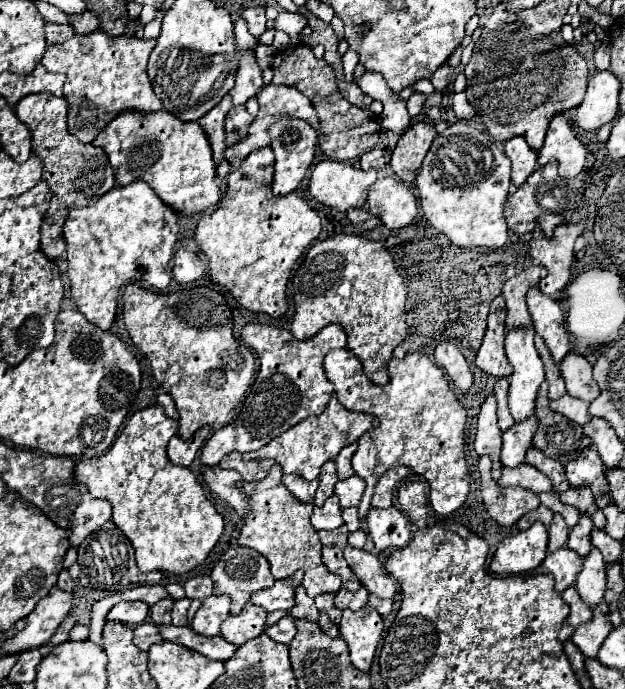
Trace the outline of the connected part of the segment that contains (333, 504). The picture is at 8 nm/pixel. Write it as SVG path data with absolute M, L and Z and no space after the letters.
M330 496L322 508L314 508L312 512L312 526L316 530L336 530L342 524L342 510L338 506L336 496Z

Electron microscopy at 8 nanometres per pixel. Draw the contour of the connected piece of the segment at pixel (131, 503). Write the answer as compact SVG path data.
M162 406L144 408L126 422L126 426L122 428L116 442L108 448L106 454L98 458L82 458L74 468L76 480L86 484L92 496L104 498L112 504L114 508L112 522L132 542L136 550L136 562L142 572L160 570L170 574L186 574L206 560L208 552L214 548L214 544L224 532L222 516L208 502L192 470L172 464L166 456L166 446L176 432L178 432L178 422L174 418L168 418Z

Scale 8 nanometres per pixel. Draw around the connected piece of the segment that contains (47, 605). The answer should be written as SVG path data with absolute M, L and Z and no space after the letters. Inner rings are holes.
M58 586L50 588L48 596L44 596L34 612L26 618L26 628L18 632L14 638L4 642L4 652L6 654L18 654L24 650L40 648L44 646L50 636L56 632L60 622L68 616L72 608L72 592L64 592Z

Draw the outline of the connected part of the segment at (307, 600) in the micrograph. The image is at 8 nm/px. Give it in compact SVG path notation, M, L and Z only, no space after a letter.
M298 586L296 590L296 606L290 610L294 618L306 618L310 622L318 622L318 608L314 604L314 598L310 598L304 590L304 586Z

